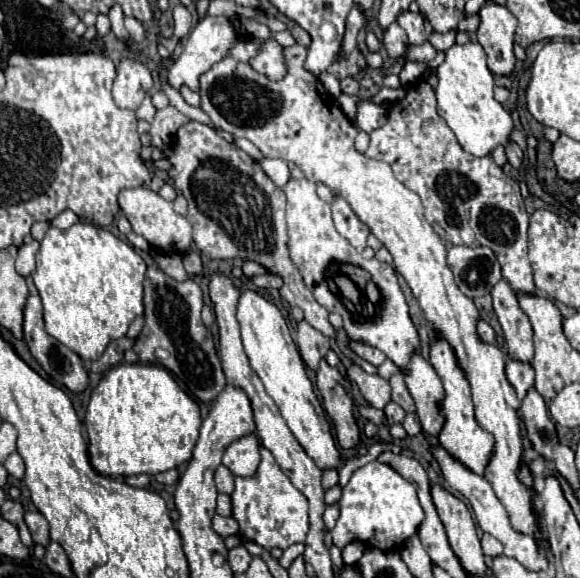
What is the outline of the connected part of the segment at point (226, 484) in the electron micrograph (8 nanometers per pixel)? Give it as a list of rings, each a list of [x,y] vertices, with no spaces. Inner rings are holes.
[[[223,464],[215,470],[215,486],[219,492],[225,492],[225,494],[233,492],[233,474]]]

